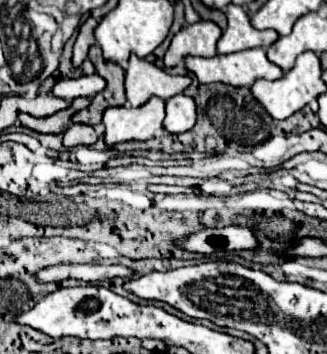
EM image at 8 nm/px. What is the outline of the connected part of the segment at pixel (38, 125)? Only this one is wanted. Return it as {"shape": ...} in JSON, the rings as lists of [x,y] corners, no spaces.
{"shape":[[[76,98],[66,110],[60,110],[58,114],[52,114],[52,116],[46,116],[46,118],[34,118],[30,114],[22,114],[20,122],[22,122],[22,126],[26,126],[34,132],[40,132],[40,134],[62,134],[72,124],[70,122],[72,114],[86,108],[88,104],[90,104],[88,98]]]}

